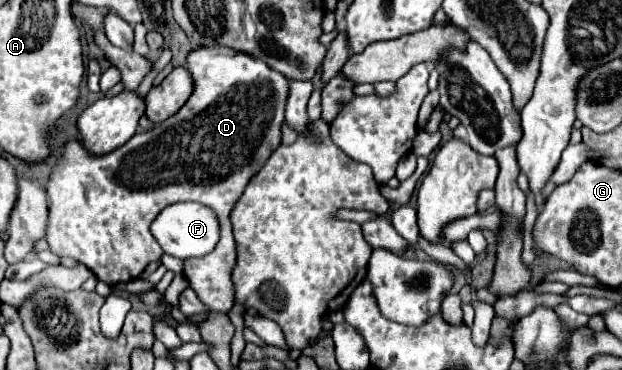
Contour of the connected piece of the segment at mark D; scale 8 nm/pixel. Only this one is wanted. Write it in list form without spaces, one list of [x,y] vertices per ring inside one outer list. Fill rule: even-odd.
[[[198,47],[188,55],[186,69],[194,77],[194,93],[186,105],[170,119],[158,123],[148,133],[136,133],[120,149],[106,153],[104,157],[92,157],[84,145],[70,141],[64,147],[64,155],[54,169],[48,183],[48,233],[46,241],[50,249],[60,257],[70,257],[86,265],[100,281],[114,287],[140,277],[148,263],[160,261],[162,247],[150,233],[154,217],[168,205],[180,201],[196,201],[214,209],[220,221],[220,241],[216,249],[200,259],[184,261],[184,275],[198,299],[210,311],[228,313],[234,305],[232,267],[236,263],[236,241],[232,235],[230,213],[236,201],[242,197],[248,181],[256,175],[272,151],[280,145],[280,127],[284,123],[284,105],[288,99],[288,79],[264,65],[264,61],[234,51],[230,47]]]

